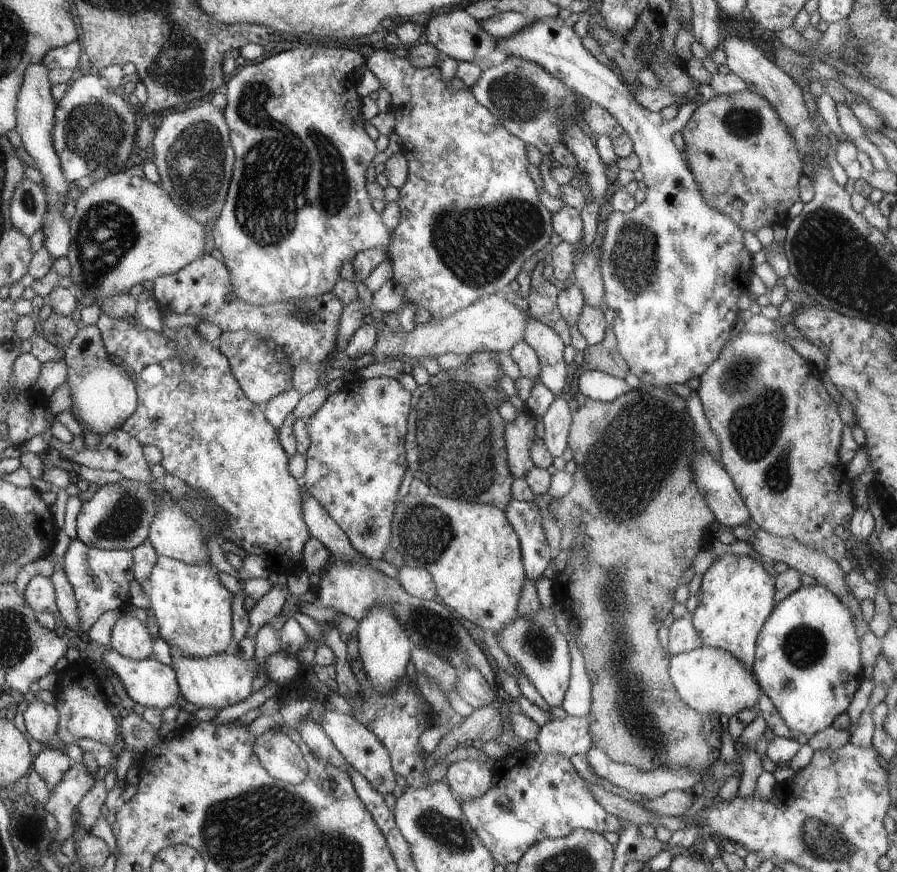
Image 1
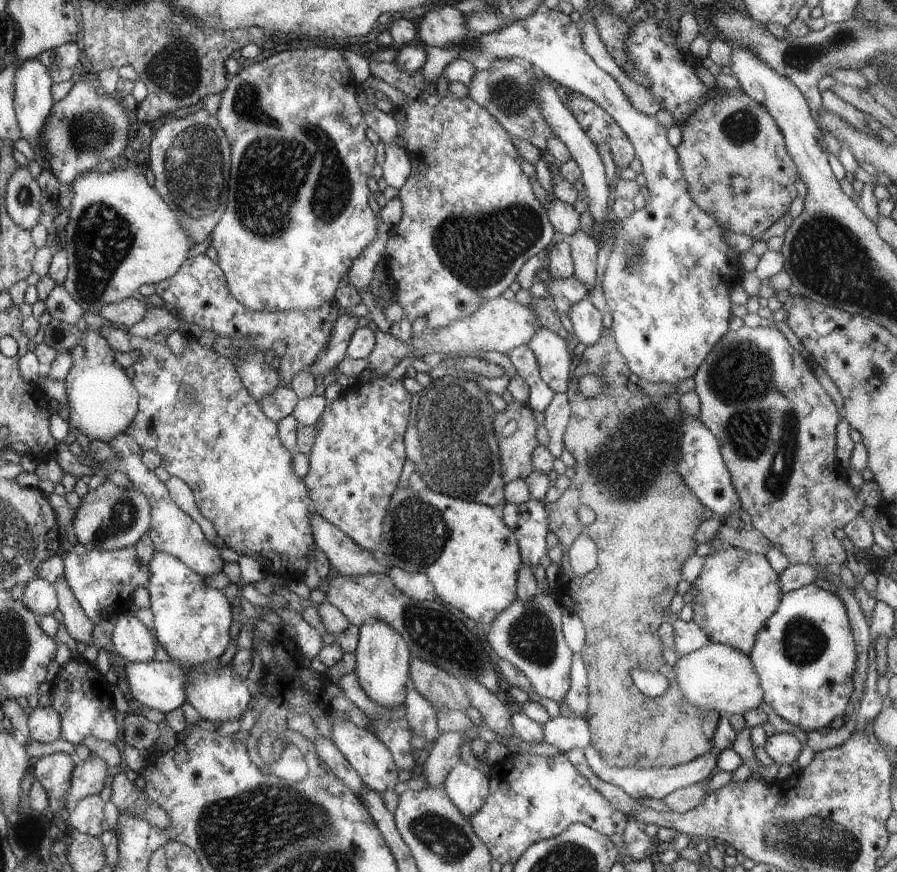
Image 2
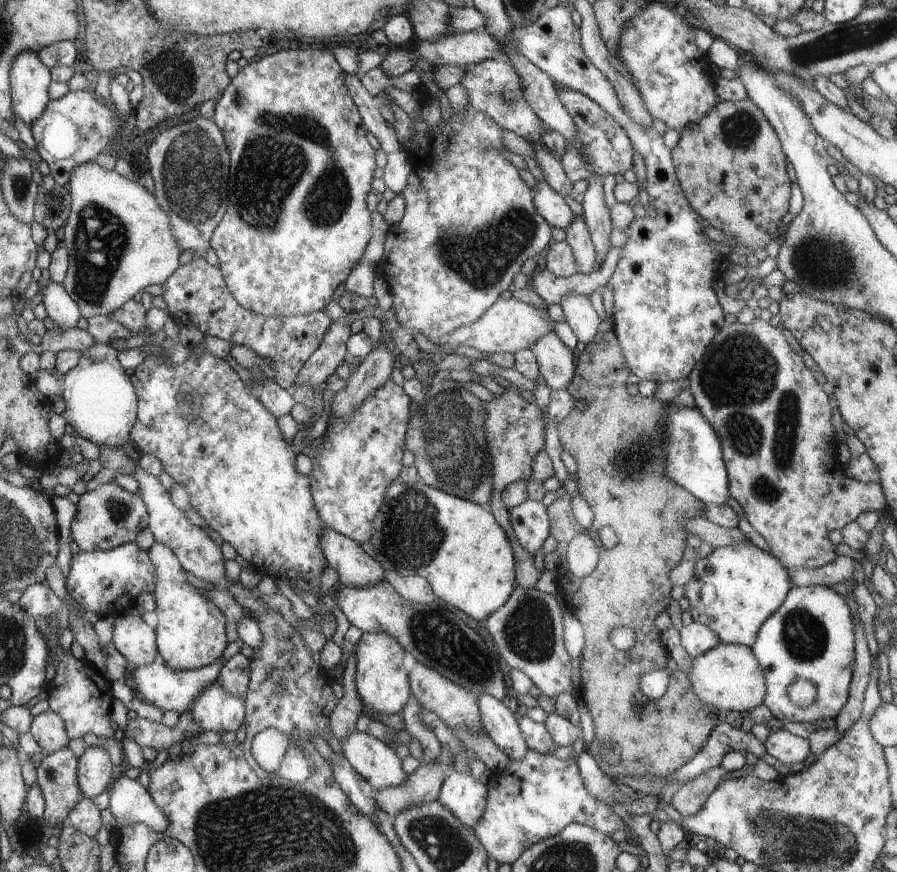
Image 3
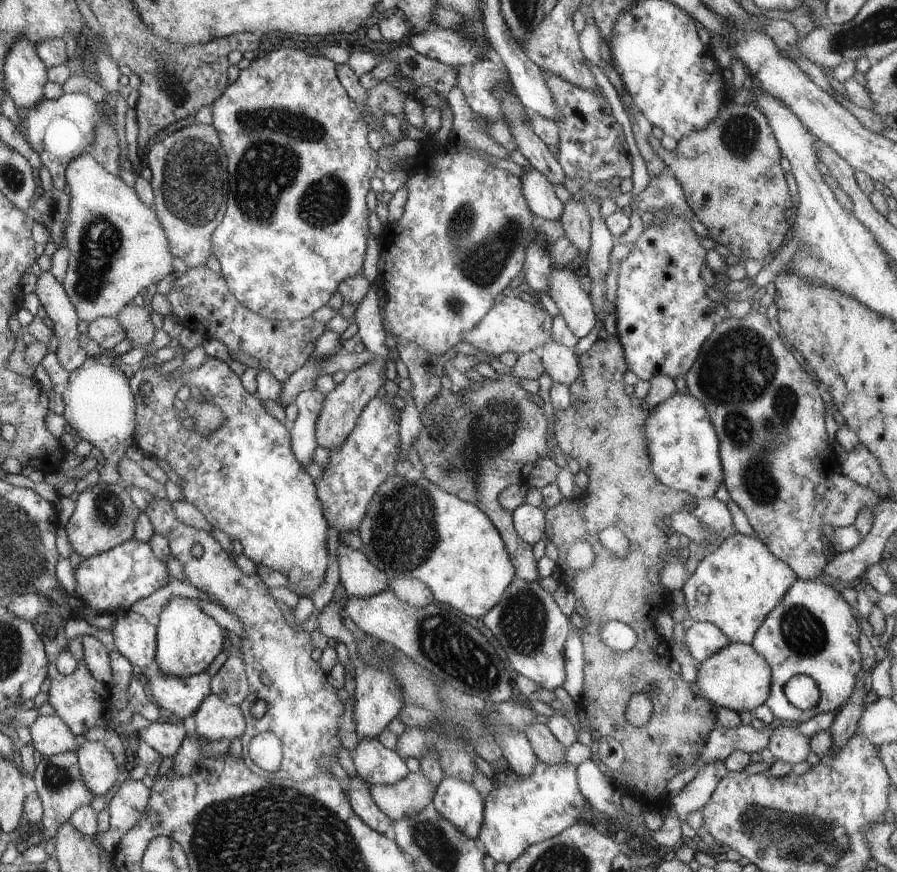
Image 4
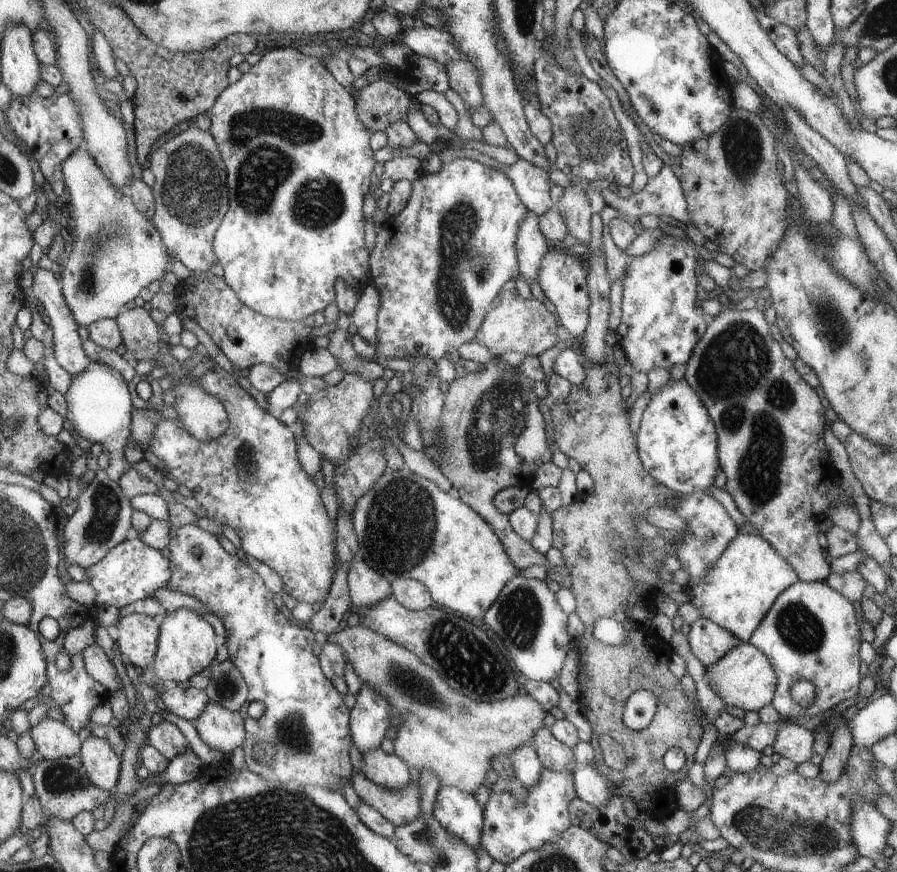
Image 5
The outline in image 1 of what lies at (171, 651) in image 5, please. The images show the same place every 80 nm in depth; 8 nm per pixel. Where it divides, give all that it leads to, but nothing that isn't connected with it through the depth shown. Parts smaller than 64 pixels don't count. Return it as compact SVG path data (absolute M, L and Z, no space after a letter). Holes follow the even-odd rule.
M159 555L146 580L159 638L184 655L206 658L226 652L232 640L232 594L214 578L210 564L192 565Z

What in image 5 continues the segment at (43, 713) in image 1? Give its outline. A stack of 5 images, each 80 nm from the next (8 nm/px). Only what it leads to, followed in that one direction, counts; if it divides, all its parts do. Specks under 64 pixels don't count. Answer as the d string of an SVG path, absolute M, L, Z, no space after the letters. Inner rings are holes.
M46 717L30 728L36 750L42 758L54 760L79 754L82 744L78 732L68 724Z

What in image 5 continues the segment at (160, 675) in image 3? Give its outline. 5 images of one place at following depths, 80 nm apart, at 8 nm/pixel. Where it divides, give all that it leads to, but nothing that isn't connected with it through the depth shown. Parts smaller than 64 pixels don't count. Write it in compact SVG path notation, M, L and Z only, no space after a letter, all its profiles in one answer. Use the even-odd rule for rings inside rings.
M164 683L158 699L164 709L188 721L195 721L210 702L206 691L194 687L186 688L183 683Z

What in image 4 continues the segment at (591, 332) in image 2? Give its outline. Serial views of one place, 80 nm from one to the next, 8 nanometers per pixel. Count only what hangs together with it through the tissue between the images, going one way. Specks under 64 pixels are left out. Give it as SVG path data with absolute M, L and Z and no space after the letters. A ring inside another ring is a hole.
M552 267L549 272L548 295L556 303L568 328L579 339L590 334L596 326L598 316L587 290L581 283L582 269L572 270Z

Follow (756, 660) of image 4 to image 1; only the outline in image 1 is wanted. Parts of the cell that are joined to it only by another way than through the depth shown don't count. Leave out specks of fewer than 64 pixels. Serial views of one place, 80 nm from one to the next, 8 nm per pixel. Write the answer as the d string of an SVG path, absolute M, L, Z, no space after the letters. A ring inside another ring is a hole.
M702 645L700 648L673 655L669 662L669 675L676 695L690 708L702 714L717 714L728 718L746 709L758 707L762 689L753 671L744 666L729 650Z

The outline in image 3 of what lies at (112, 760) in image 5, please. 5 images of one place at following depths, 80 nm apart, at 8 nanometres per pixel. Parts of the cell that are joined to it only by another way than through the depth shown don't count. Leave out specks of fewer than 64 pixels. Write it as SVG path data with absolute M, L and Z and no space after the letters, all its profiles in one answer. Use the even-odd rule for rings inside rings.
M86 746L85 754L79 758L79 785L83 798L91 799L102 792L110 791L114 784L114 764L104 748Z

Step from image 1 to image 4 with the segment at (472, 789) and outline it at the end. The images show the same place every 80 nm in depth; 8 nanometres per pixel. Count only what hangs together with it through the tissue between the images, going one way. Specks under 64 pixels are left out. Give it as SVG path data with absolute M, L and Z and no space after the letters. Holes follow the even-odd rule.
M444 777L430 804L468 838L478 840L483 823L484 799L472 783Z

